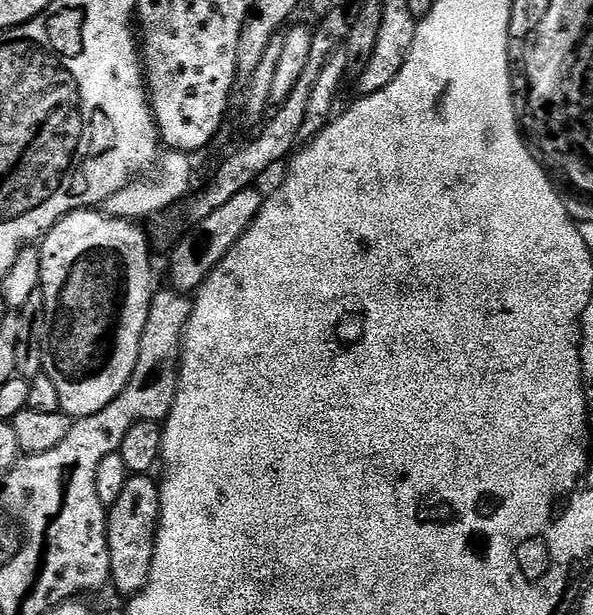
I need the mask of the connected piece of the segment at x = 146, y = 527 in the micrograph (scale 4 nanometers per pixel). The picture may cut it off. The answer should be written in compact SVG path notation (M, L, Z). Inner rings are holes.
M132 475L127 478L122 493L107 510L106 532L108 534L108 554L112 571L111 588L116 588L124 599L141 593L148 578L153 546L150 542L156 536L156 526L160 519L160 499L158 485L148 475Z

